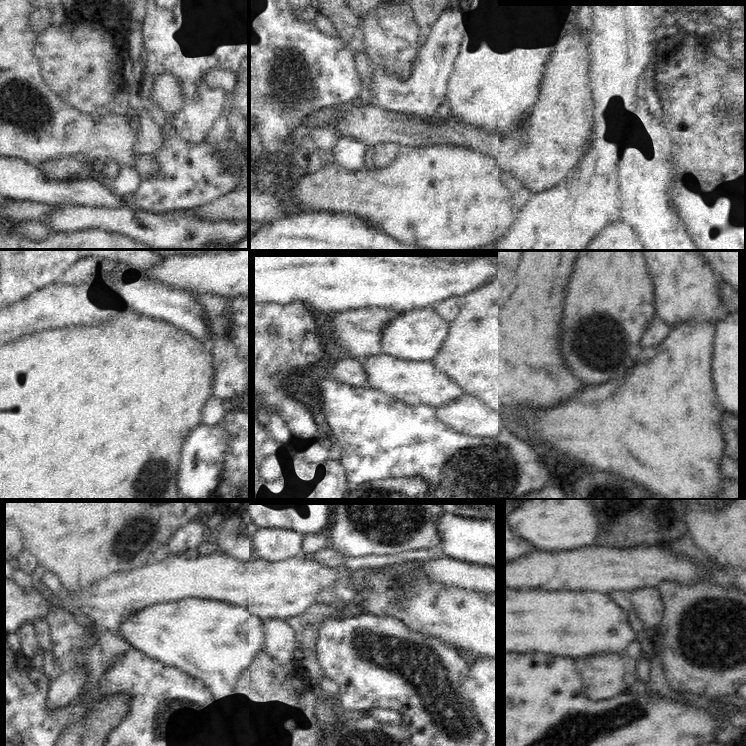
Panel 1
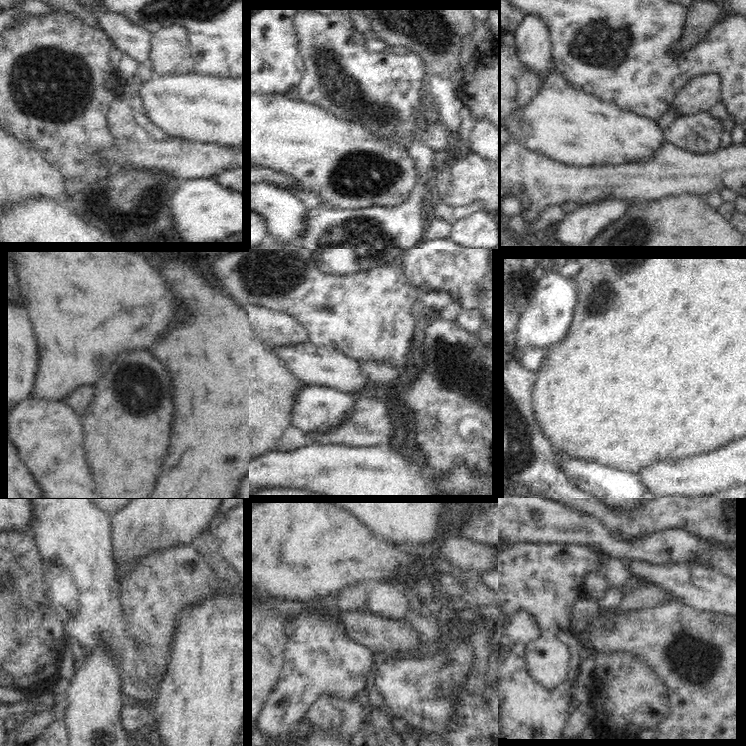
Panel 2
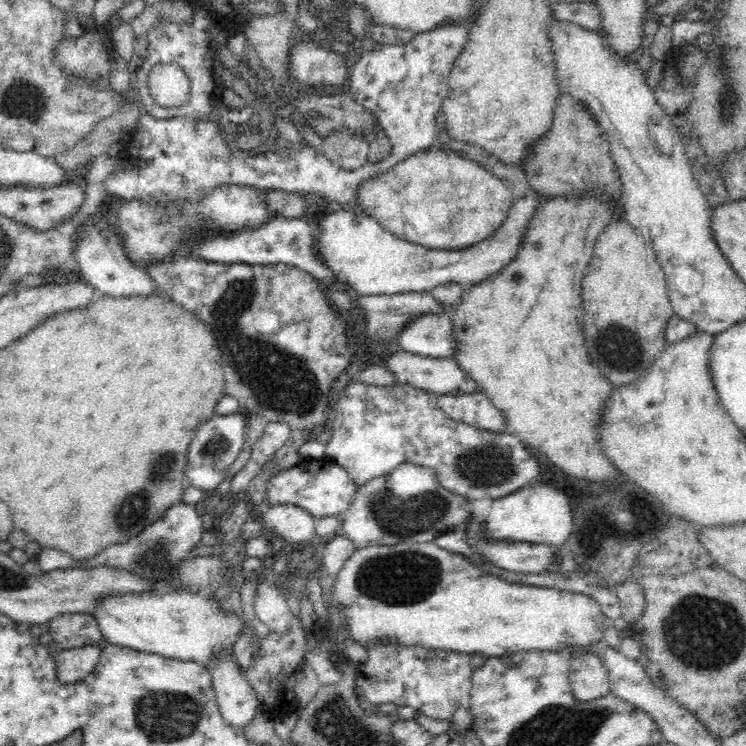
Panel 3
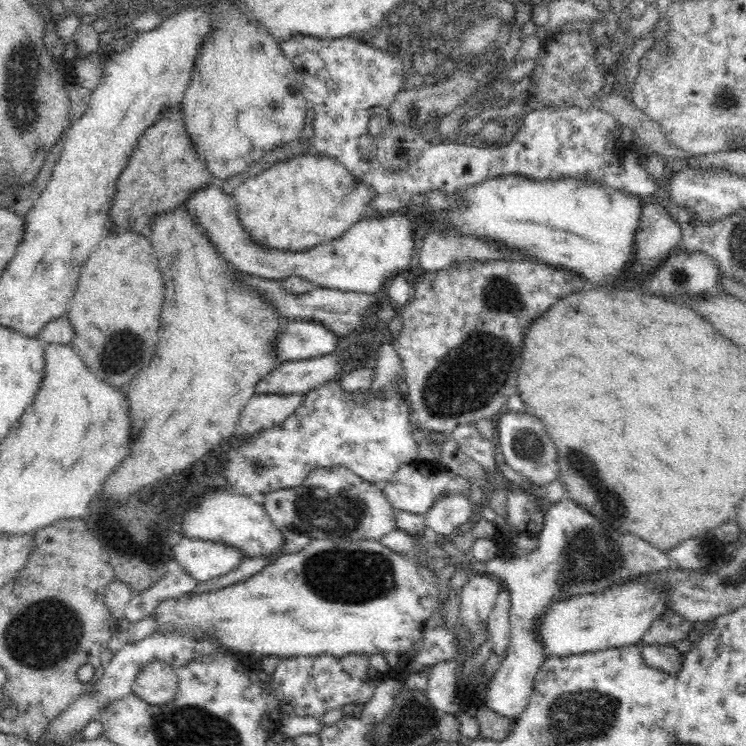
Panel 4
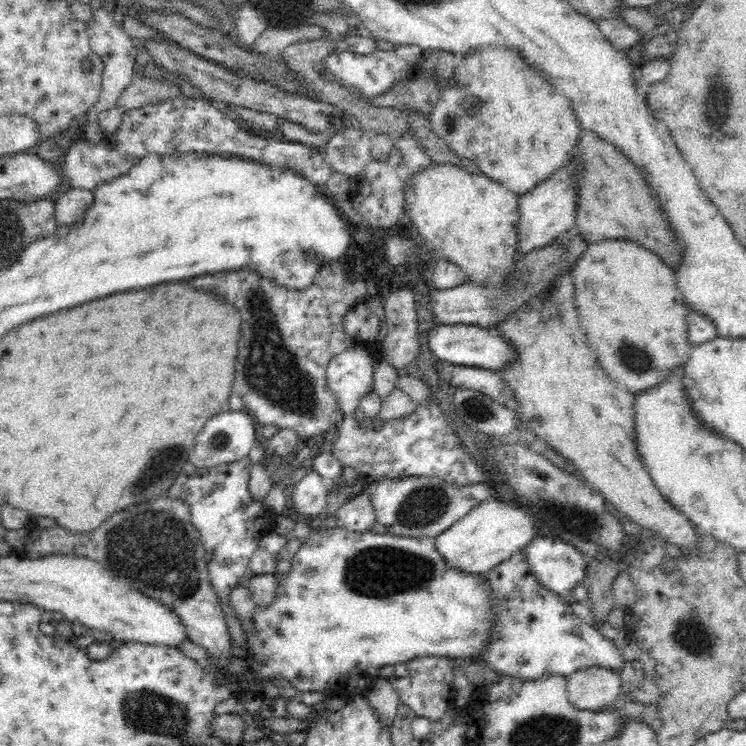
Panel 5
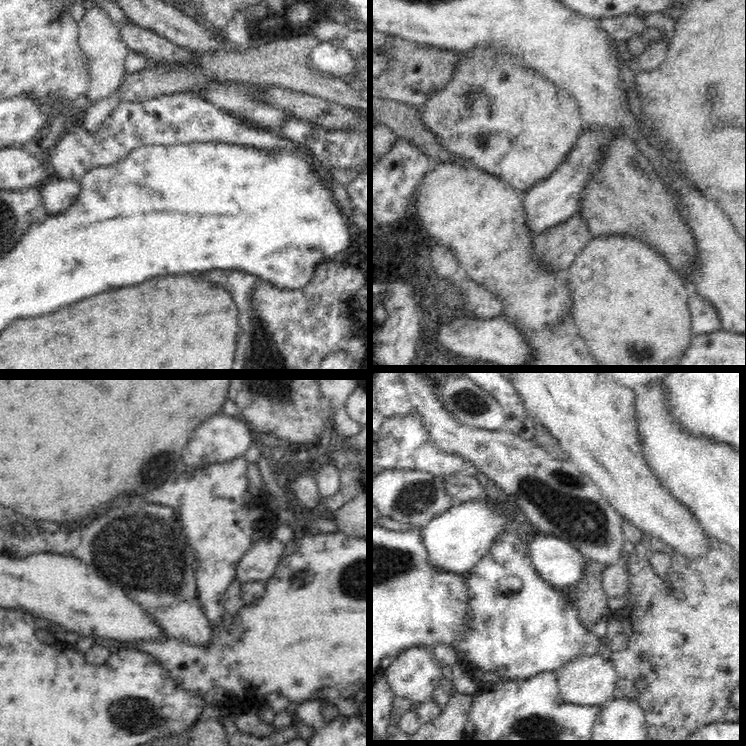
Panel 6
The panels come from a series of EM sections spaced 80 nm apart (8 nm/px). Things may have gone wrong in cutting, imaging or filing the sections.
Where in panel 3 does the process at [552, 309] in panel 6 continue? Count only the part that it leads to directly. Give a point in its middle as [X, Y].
[438, 199]

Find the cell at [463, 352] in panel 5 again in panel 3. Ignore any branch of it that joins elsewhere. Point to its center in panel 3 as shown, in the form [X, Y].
[430, 336]

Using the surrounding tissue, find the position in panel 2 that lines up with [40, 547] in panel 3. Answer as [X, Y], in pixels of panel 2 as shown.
[720, 220]

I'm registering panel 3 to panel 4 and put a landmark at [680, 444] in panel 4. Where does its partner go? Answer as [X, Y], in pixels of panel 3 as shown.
[65, 444]

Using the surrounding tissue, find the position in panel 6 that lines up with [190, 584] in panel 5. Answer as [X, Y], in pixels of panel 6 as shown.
[182, 590]

